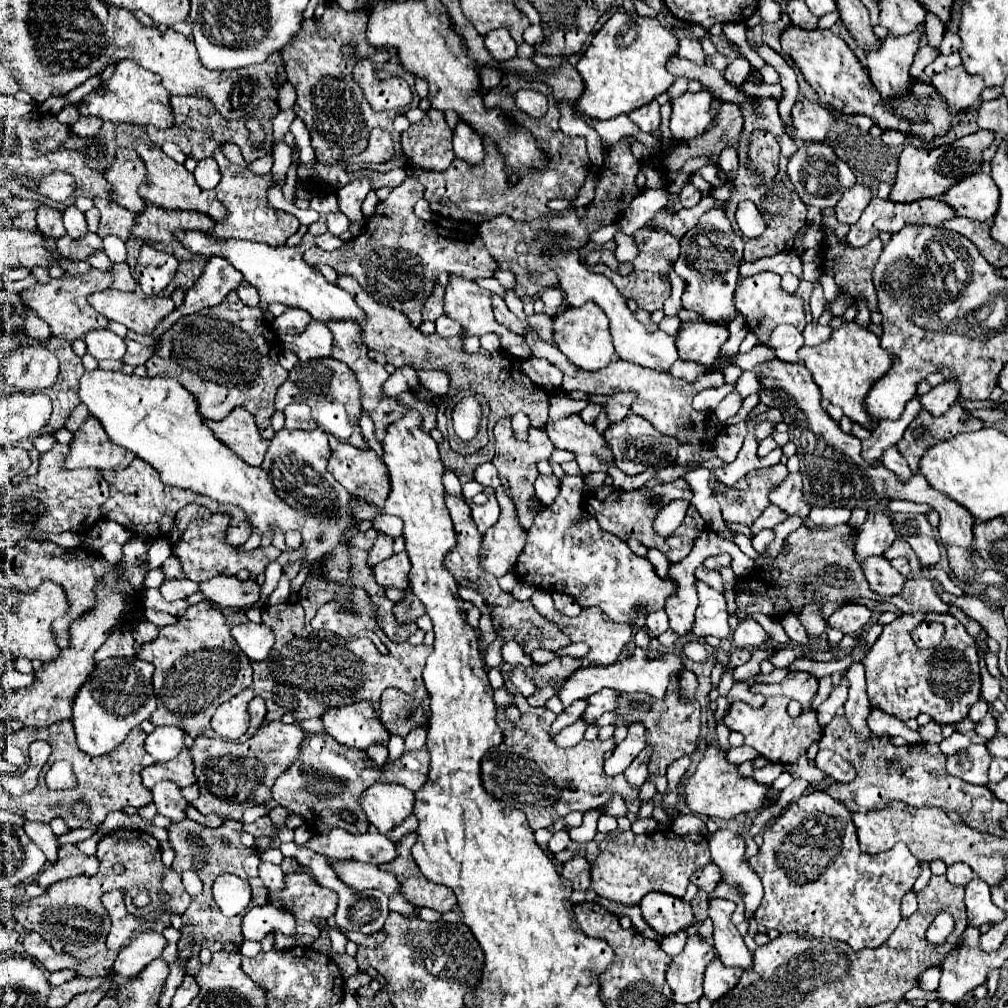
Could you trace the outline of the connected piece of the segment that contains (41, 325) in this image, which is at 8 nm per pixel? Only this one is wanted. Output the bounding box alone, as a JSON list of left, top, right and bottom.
[21,308,51,342]

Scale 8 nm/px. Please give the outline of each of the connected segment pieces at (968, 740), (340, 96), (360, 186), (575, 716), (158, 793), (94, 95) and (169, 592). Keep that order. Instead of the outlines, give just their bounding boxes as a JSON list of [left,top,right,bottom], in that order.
[[941,732,987,754],[281,2,405,164],[337,178,371,222],[551,700,587,736],[151,782,187,822],[75,60,171,128],[159,578,197,602]]

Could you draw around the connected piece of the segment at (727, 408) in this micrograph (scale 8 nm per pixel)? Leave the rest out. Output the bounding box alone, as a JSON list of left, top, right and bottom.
[715,390,741,422]

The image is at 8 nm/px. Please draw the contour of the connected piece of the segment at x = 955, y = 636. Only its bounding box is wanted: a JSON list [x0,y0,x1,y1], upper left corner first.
[863,612,981,724]

